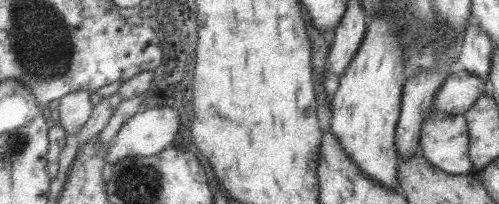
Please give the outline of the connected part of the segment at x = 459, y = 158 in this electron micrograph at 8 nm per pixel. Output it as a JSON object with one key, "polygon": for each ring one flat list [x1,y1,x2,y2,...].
{"polygon":[[431,109,420,128,419,145,421,156,431,166,447,174,467,175,469,170,473,168,468,155,469,137,466,121,461,114,453,115]]}

